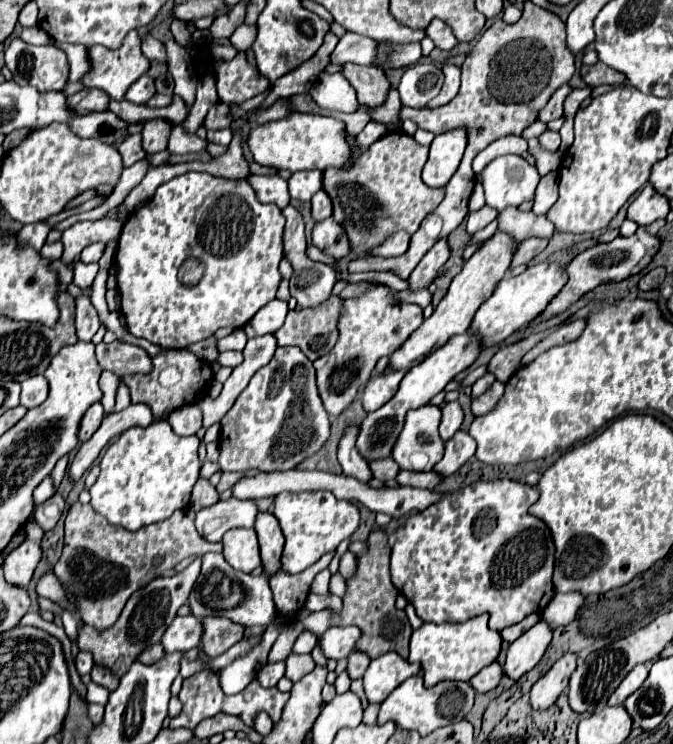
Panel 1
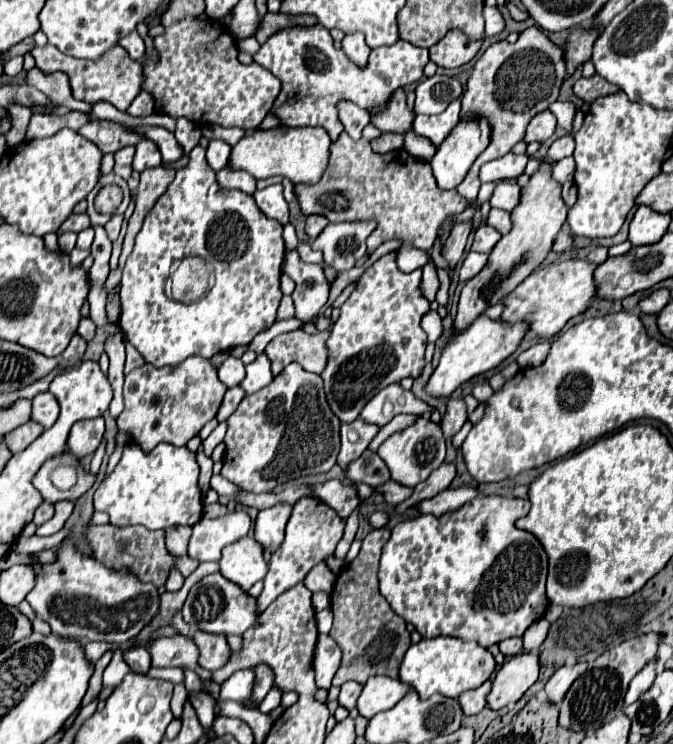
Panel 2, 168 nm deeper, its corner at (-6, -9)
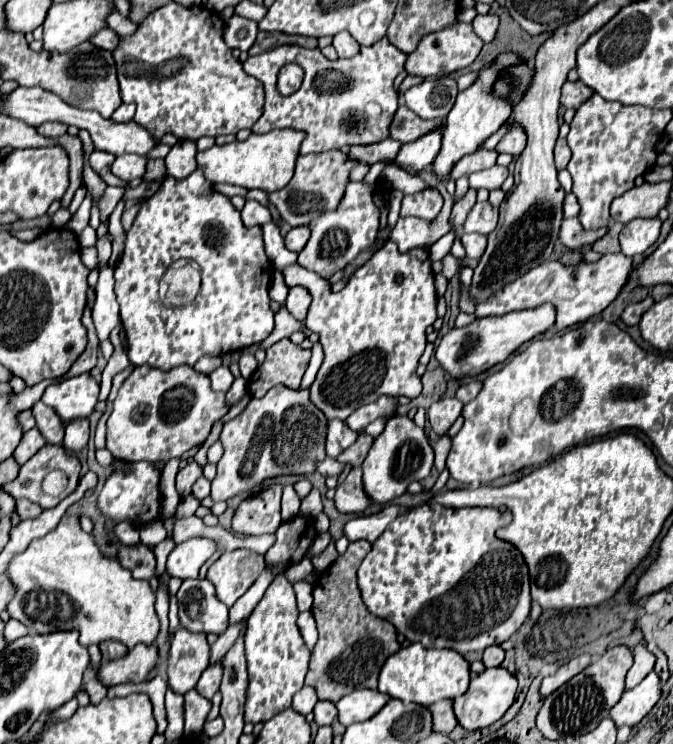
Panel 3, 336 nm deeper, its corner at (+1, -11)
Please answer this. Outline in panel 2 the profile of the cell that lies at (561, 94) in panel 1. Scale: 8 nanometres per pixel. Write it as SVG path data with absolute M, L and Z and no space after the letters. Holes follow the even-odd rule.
M544 110L542 114L538 114L538 116L534 116L530 120L522 142L526 142L526 144L530 144L534 140L542 142L542 140L546 140L546 138L552 136L554 128L556 128L556 116L552 112L548 112L548 110Z

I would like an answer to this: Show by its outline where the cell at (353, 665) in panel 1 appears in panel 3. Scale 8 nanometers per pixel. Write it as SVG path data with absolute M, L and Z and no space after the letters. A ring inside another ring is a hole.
M319 700L317 706L313 708L313 712L315 712L315 722L319 726L331 724L337 718L337 708L335 708L335 702L331 702L331 700Z

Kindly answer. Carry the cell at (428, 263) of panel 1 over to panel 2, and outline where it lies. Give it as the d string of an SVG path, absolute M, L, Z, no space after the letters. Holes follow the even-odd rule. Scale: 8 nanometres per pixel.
M460 222L452 228L450 238L448 238L448 242L444 246L444 252L442 252L442 256L448 260L450 268L454 268L456 262L462 258L470 230L472 230L472 222Z

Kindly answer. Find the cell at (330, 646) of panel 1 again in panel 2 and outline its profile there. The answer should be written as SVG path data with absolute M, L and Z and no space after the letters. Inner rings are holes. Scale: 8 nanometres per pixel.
M320 634L318 644L316 644L316 658L314 658L318 688L324 688L324 690L330 688L330 682L340 666L340 658L342 658L342 652L340 652L338 644L332 642L332 638L328 634Z

